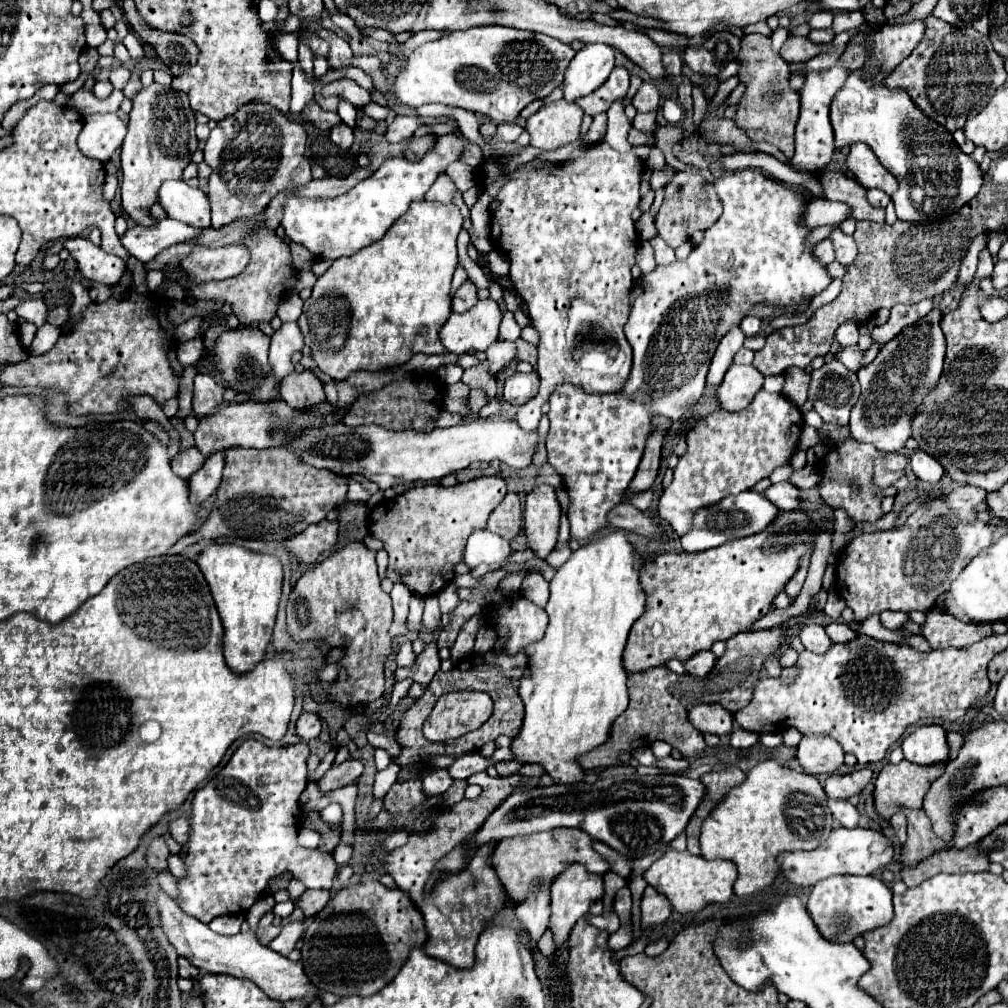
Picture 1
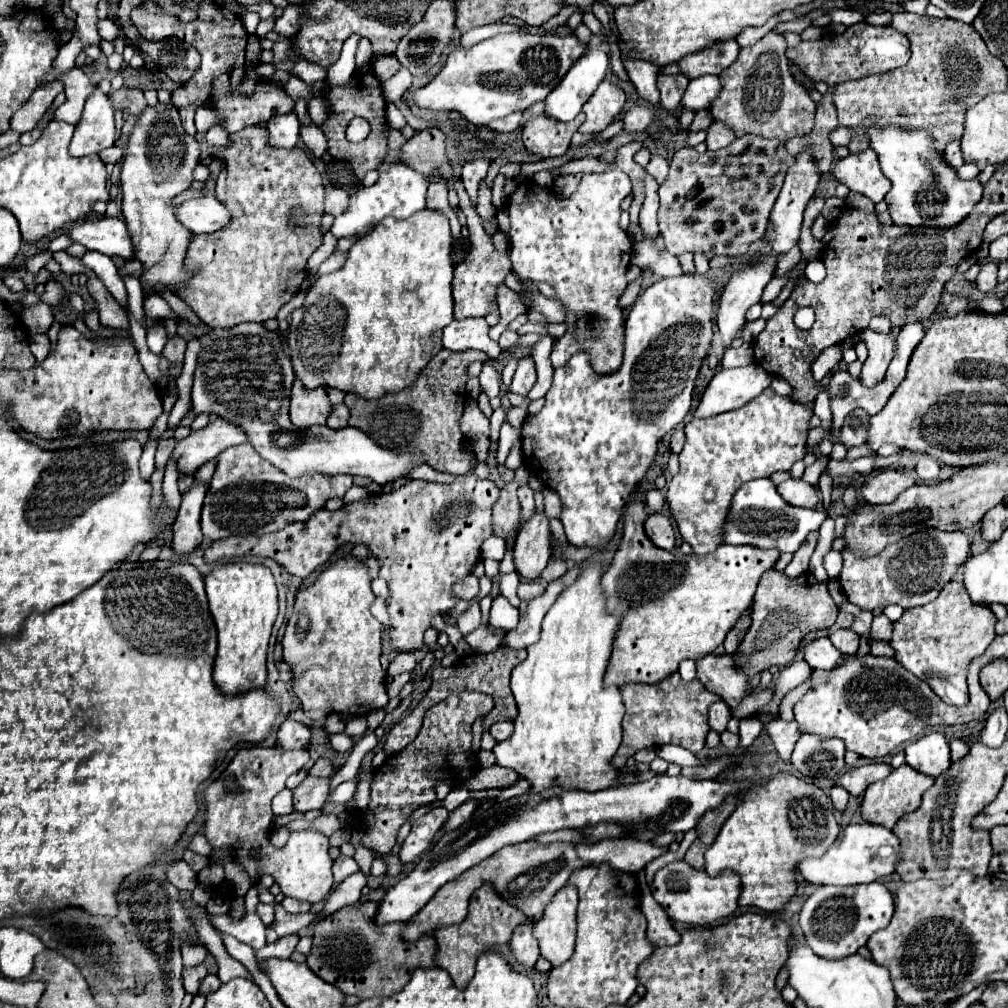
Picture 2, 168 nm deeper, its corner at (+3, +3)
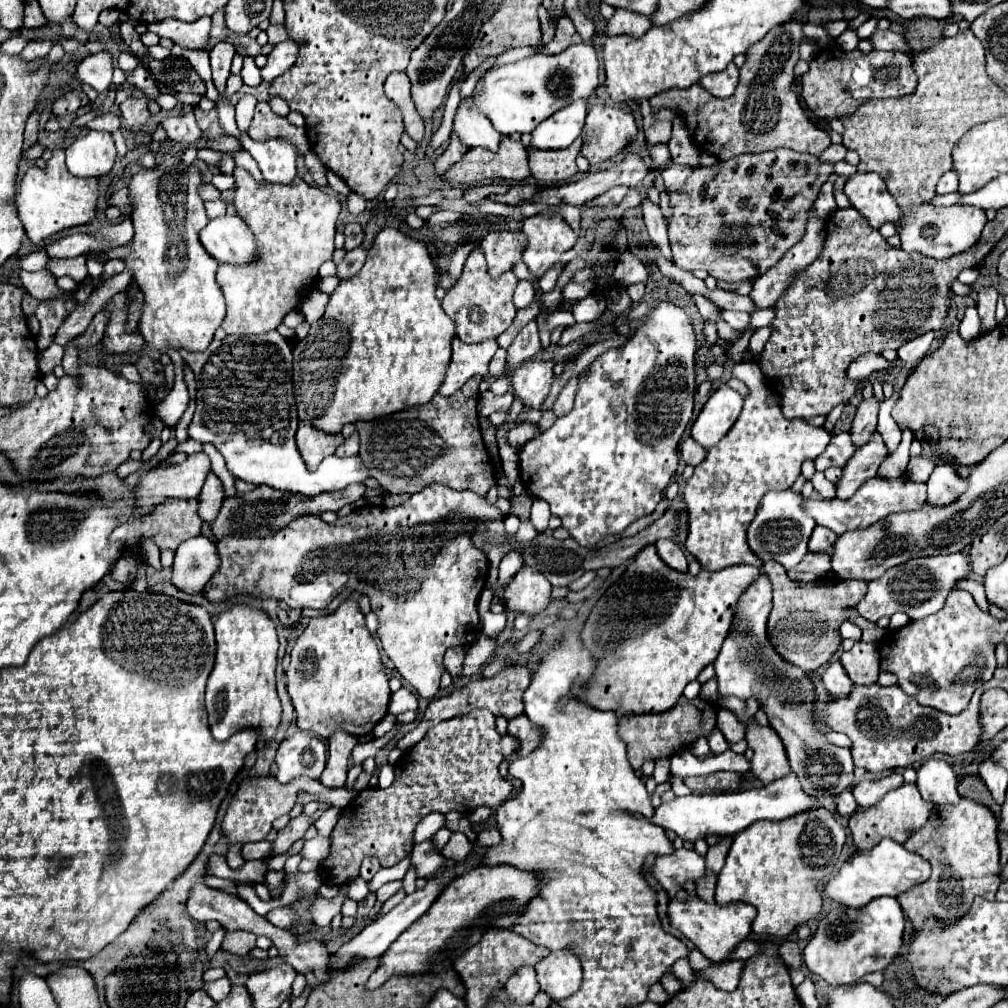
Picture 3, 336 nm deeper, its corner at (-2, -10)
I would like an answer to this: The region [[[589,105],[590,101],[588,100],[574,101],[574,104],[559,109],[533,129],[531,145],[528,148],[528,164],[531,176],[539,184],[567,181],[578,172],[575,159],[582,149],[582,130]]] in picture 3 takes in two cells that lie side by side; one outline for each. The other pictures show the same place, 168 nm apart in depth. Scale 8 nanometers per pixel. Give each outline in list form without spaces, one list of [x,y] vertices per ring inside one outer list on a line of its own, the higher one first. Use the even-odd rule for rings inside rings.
[[[578,100],[553,113],[531,133],[529,148],[540,152],[558,152],[566,149],[582,136],[590,101]]]
[[[582,136],[577,137],[573,144],[558,152],[540,152],[528,148],[528,164],[533,178],[540,183],[567,181],[578,172],[577,159],[582,149]]]

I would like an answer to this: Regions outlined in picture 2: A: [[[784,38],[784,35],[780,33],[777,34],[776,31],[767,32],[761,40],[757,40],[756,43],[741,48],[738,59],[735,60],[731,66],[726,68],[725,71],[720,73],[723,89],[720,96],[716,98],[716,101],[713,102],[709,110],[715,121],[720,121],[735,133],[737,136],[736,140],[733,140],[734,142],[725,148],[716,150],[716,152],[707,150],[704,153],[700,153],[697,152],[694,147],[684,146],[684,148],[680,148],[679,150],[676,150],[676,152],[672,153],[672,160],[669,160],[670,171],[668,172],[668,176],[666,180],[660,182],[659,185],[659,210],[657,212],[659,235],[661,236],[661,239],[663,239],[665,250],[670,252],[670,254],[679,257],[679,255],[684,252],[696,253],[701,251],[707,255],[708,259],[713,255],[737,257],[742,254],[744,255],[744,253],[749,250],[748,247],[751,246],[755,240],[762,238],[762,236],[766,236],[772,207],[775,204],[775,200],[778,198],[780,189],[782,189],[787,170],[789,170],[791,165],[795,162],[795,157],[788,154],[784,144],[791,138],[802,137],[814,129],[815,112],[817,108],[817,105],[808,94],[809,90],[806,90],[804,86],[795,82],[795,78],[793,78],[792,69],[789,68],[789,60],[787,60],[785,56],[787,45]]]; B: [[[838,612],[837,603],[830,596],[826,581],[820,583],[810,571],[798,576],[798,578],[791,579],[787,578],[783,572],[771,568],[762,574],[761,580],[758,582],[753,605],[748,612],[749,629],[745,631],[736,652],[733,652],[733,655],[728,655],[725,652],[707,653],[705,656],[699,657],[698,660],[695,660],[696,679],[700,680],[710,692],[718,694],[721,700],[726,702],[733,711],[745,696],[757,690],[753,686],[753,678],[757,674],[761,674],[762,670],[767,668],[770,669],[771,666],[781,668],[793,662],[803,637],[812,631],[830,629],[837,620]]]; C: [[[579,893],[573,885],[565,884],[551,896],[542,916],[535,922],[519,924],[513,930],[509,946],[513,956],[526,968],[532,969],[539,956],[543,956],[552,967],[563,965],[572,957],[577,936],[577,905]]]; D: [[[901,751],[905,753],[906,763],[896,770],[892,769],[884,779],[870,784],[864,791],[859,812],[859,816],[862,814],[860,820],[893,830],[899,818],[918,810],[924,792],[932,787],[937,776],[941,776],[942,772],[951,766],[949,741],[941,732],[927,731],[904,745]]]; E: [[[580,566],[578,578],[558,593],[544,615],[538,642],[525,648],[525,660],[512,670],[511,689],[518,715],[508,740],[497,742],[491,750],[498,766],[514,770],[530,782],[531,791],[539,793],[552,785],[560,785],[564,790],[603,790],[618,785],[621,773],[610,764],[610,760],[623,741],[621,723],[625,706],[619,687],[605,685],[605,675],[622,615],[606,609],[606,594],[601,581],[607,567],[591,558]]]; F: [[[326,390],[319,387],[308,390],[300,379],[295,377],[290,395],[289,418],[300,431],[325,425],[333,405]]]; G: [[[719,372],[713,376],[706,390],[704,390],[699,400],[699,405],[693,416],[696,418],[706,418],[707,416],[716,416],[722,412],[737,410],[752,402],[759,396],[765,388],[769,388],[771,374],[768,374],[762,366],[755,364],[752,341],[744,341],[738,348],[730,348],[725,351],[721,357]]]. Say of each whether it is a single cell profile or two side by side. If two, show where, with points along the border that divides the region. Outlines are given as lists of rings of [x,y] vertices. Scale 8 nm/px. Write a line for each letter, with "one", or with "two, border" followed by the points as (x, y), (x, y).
A: two, border (737, 137), (744, 134), (756, 134), (778, 139), (783, 144)
B: two, border (732, 655), (734, 666), (746, 680), (747, 694)
C: two, border (533, 922), (532, 932), (537, 940), (541, 955)
D: two, border (905, 763), (920, 771), (934, 778)
E: one
F: one
G: two, border (754, 363), (737, 367), (720, 367)

